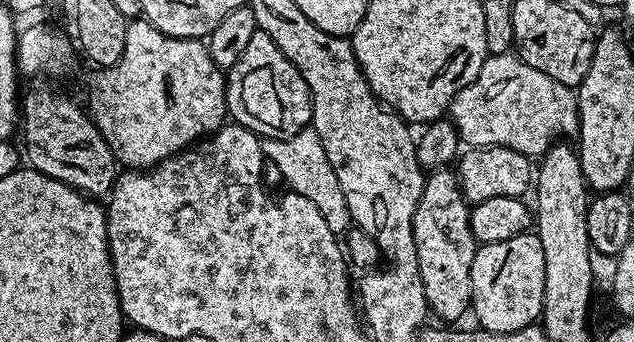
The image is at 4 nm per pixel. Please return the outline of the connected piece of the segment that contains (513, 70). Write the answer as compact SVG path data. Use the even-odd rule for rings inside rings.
M507 52L487 56L476 79L454 96L448 117L467 146L499 145L538 159L552 143L577 134L578 99L571 86L548 79L544 71L528 67L528 63Z

